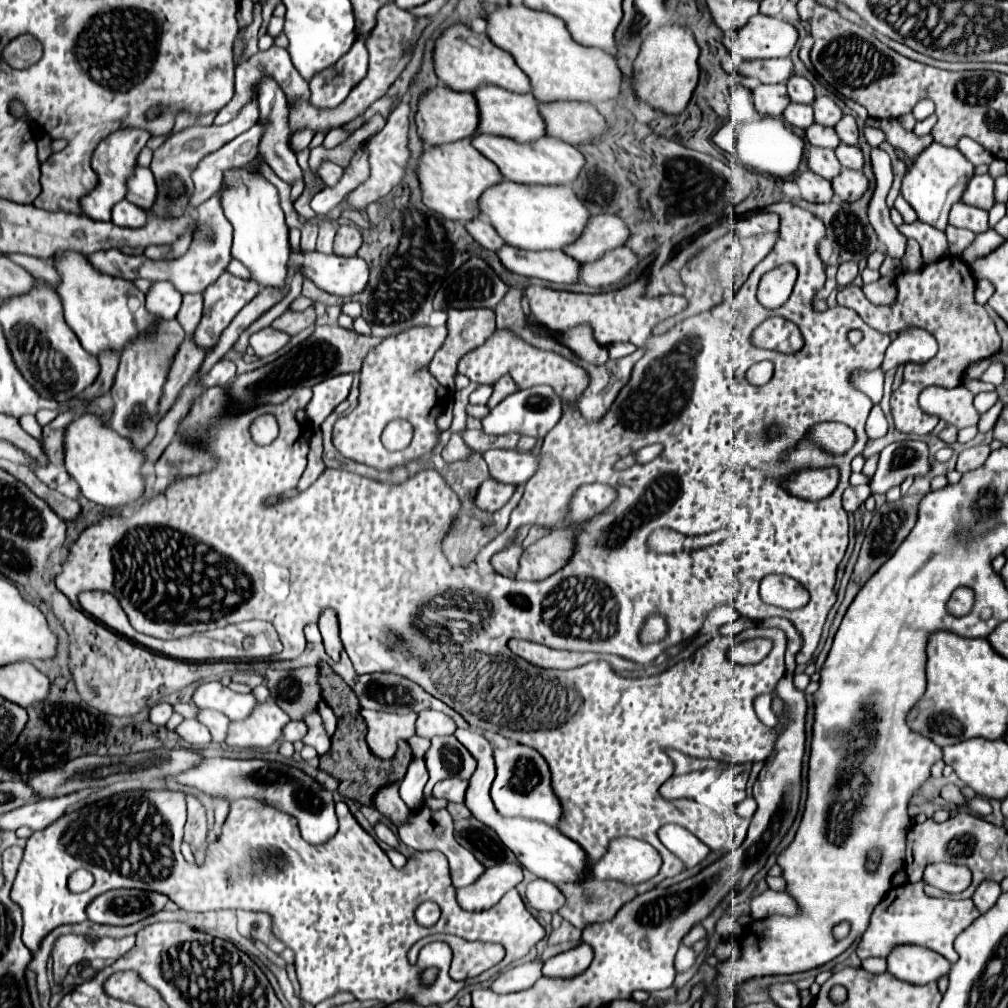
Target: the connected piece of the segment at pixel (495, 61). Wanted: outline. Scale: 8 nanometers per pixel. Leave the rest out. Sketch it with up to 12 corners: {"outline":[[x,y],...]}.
{"outline":[[462,24],[436,40],[438,78],[456,92],[526,94],[508,52]]}

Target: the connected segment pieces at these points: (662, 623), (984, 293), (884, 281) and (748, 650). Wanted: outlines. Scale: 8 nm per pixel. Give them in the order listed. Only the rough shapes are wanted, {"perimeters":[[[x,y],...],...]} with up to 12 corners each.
{"perimeters":[[[658,614],[646,618],[642,644],[654,644],[668,634],[666,620]],[[988,280],[976,282],[974,300],[986,304],[994,288]],[[890,278],[866,284],[864,296],[872,304],[890,306],[896,284]],[[766,638],[746,640],[730,650],[734,664],[754,664],[770,652]]]}

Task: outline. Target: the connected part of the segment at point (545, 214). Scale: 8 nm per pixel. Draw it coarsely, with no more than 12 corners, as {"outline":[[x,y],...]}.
{"outline":[[504,180],[482,196],[522,250],[564,250],[590,222],[572,186]]}

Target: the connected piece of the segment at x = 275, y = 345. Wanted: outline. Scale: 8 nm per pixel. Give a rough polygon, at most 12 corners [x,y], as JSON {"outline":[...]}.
{"outline":[[274,328],[250,336],[258,358],[278,352],[290,336]]}

